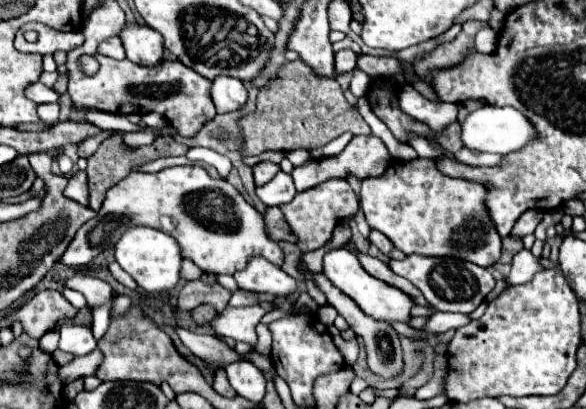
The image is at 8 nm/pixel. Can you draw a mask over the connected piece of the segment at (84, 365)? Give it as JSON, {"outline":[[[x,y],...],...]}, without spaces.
{"outline":[[[96,347],[92,353],[84,355],[84,357],[74,357],[72,363],[62,365],[60,369],[60,379],[64,379],[64,383],[70,383],[78,377],[88,377],[88,375],[96,375],[98,367],[104,361],[104,353]]]}

